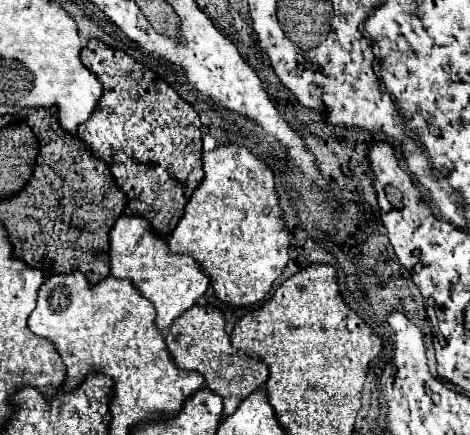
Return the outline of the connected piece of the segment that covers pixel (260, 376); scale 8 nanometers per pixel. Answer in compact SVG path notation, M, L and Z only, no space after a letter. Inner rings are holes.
M200 305L186 309L174 323L166 329L166 345L170 349L172 359L178 367L198 371L206 377L206 387L218 393L224 399L224 417L232 415L236 407L258 387L262 387L268 379L268 365L258 357L248 357L242 351L234 349L230 343L230 335L224 329L226 321L220 309L214 305Z

